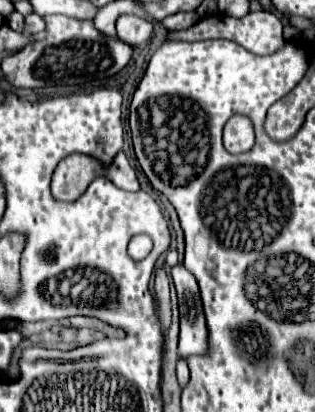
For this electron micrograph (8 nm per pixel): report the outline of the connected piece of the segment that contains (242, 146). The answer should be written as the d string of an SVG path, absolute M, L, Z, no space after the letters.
M233 116L223 130L223 144L231 154L247 152L255 144L253 124L247 116Z

